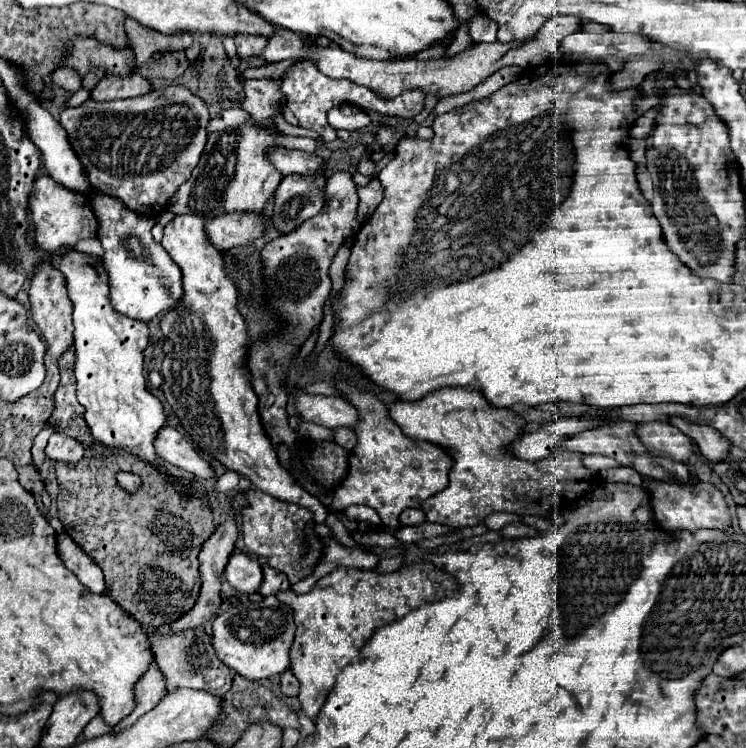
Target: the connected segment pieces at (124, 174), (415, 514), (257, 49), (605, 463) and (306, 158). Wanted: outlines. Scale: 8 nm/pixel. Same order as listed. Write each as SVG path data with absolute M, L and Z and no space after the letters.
M168 86L142 96L110 102L86 100L76 108L64 108L60 114L60 124L66 128L68 140L84 164L90 188L94 192L114 196L128 208L150 216L160 214L166 208L168 198L178 190L180 184L190 178L190 172L196 168L206 146L208 122L210 114L206 102L192 94L186 86Z
M416 508L416 510L406 510L404 514L400 514L400 522L402 522L404 526L420 526L420 524L426 522L426 516L424 516L424 512L422 512L420 508Z
M238 34L236 38L236 48L238 48L238 56L240 58L252 58L252 56L258 56L264 46L266 46L266 38L260 38L260 36L252 36L252 34Z
M584 456L584 466L590 466L596 472L608 470L608 468L618 468L618 462L614 462L608 456Z
M282 146L268 148L266 158L280 170L282 176L286 174L302 174L302 176L314 176L314 172L324 164L324 160L316 154L306 154L300 150L288 150Z

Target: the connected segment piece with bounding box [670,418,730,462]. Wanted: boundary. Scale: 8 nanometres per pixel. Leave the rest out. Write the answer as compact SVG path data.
M672 418L670 424L674 424L678 430L682 430L688 438L694 440L694 444L700 448L702 456L712 460L712 462L720 462L726 458L730 442L712 426L704 426L704 424L692 424L688 420L682 418Z

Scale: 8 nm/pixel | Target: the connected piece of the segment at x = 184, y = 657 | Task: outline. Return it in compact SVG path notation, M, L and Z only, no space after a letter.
M204 628L186 630L180 634L148 630L148 636L150 636L150 646L154 652L154 658L166 676L168 692L172 692L176 688L194 688L194 690L206 690L216 696L224 696L230 690L234 672L228 670L228 666L224 666L224 662L220 662L220 658L214 652L214 646L210 642L210 636L204 632Z

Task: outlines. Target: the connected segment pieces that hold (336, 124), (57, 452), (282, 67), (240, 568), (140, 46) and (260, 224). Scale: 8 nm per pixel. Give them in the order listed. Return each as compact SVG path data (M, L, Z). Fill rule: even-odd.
M336 106L328 112L328 124L334 130L362 130L368 122L368 114L356 106Z
M54 432L48 440L46 456L54 462L78 462L84 456L84 448L74 438Z
M280 60L280 62L272 62L272 64L262 64L256 68L246 68L242 72L244 78L272 78L272 80L280 80L284 76L284 72L294 64L294 60Z
M238 550L232 552L224 574L228 584L240 594L256 594L262 584L262 566Z
M130 18L126 20L126 34L128 40L132 42L132 50L136 54L136 66L142 68L152 52L160 50L160 52L178 52L178 50L186 50L192 44L192 34L176 34L176 38L160 34L156 30L148 30L144 26L140 26L138 22L132 22Z
M224 214L204 224L204 232L220 252L242 246L264 232L264 218L254 214Z

